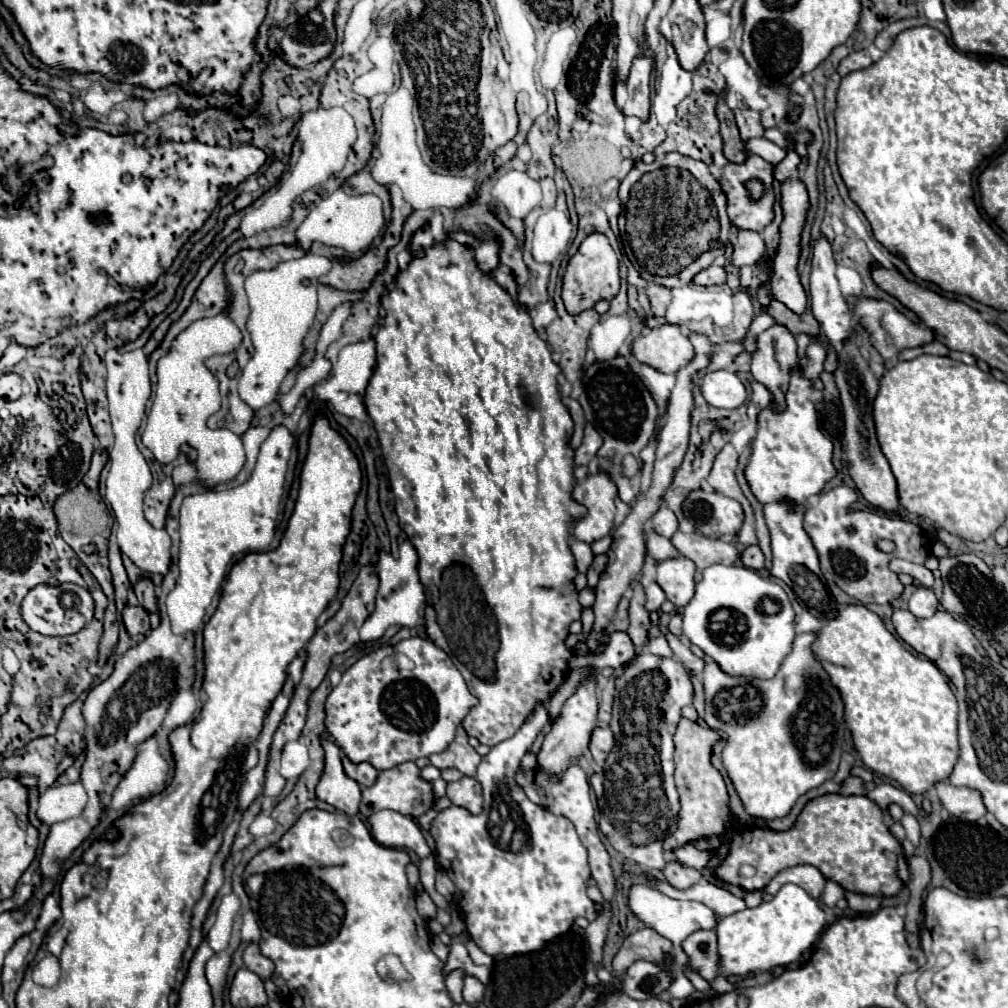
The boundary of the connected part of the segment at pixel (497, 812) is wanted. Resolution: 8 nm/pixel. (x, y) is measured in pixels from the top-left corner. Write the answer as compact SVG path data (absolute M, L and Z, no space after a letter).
M538 704L512 738L502 740L482 758L476 780L484 788L484 810L478 816L452 805L448 810L438 812L430 830L436 840L440 868L450 876L462 894L459 906L462 908L464 924L474 942L490 956L514 956L540 950L548 940L568 932L578 916L588 920L598 916L596 902L592 902L586 894L586 882L592 874L588 868L586 848L582 846L574 824L568 818L556 816L550 810L534 804L514 780L514 772L520 768L522 756L534 744L546 722L548 704Z

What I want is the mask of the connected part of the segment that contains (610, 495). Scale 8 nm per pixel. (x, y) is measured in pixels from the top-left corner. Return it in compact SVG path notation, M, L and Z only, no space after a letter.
M606 472L588 476L584 482L574 486L572 498L586 506L586 514L576 522L572 534L582 542L596 542L610 534L616 506L614 506L616 486Z

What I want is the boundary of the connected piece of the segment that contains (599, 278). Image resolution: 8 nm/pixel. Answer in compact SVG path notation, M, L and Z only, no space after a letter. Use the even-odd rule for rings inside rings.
M600 232L590 234L578 248L578 252L570 258L562 284L562 300L570 314L578 314L582 310L592 308L598 300L612 300L618 294L620 276L618 276L618 258L612 250L608 238Z

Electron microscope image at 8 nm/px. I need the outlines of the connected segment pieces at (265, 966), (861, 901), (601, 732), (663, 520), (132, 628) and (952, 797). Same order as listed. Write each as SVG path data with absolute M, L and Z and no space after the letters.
M248 944L246 950L244 950L244 966L248 970L252 970L254 974L258 974L262 980L268 980L274 972L274 962L266 956L260 954L260 948L258 944Z
M846 892L846 900L848 900L848 906L854 910L854 912L876 912L880 908L880 902L882 902L882 896L868 896L868 894L858 894L858 892Z
M608 726L594 728L592 738L590 738L590 752L592 752L592 758L598 766L604 766L604 760L606 760L612 746L614 746L612 730Z
M660 504L658 512L652 516L650 522L652 522L654 532L660 534L660 536L666 536L666 538L670 538L678 530L678 520L676 520L674 512L666 504Z
M126 606L122 612L122 620L124 620L130 636L146 634L150 630L148 612L144 612L144 608L140 608L140 606Z
M946 782L934 784L934 788L938 792L942 806L952 816L966 820L966 822L978 822L986 814L980 792L970 790L970 788L956 788L956 786L950 786Z

